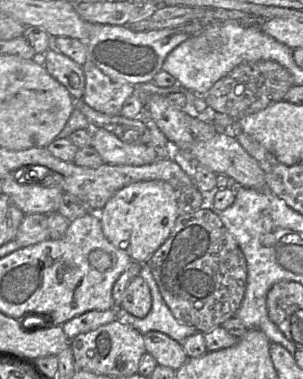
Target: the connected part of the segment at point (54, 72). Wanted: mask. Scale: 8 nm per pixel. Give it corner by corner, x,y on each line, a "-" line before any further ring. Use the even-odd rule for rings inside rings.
48,49
44,53
41,62
47,72
68,90
74,100
82,99
86,80
81,66
53,49

